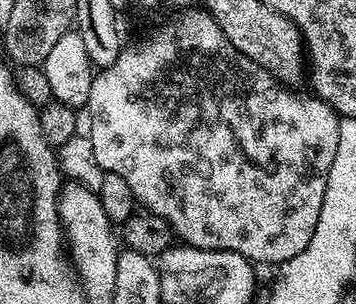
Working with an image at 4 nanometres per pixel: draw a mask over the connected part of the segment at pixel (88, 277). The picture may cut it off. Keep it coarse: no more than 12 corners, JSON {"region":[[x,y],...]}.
{"region":[[71,180],[59,220],[84,283],[110,283],[119,250],[98,193]]}

